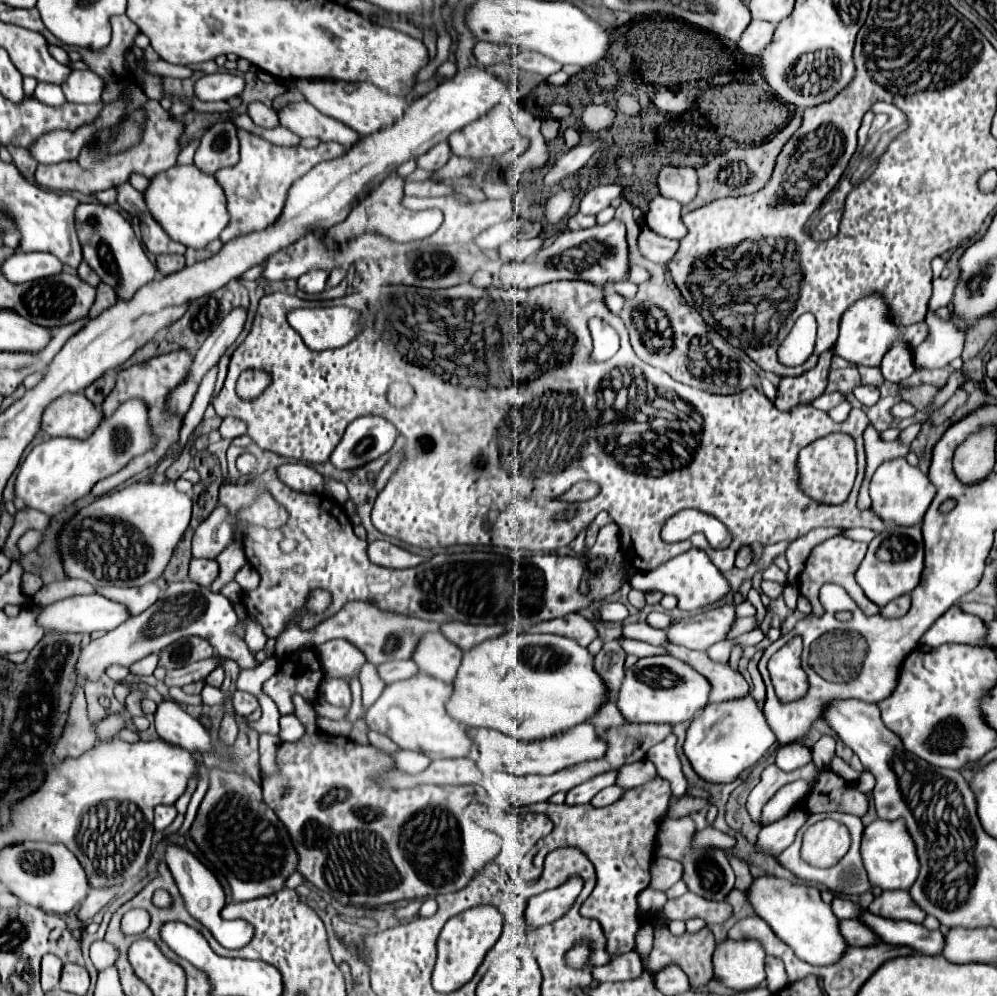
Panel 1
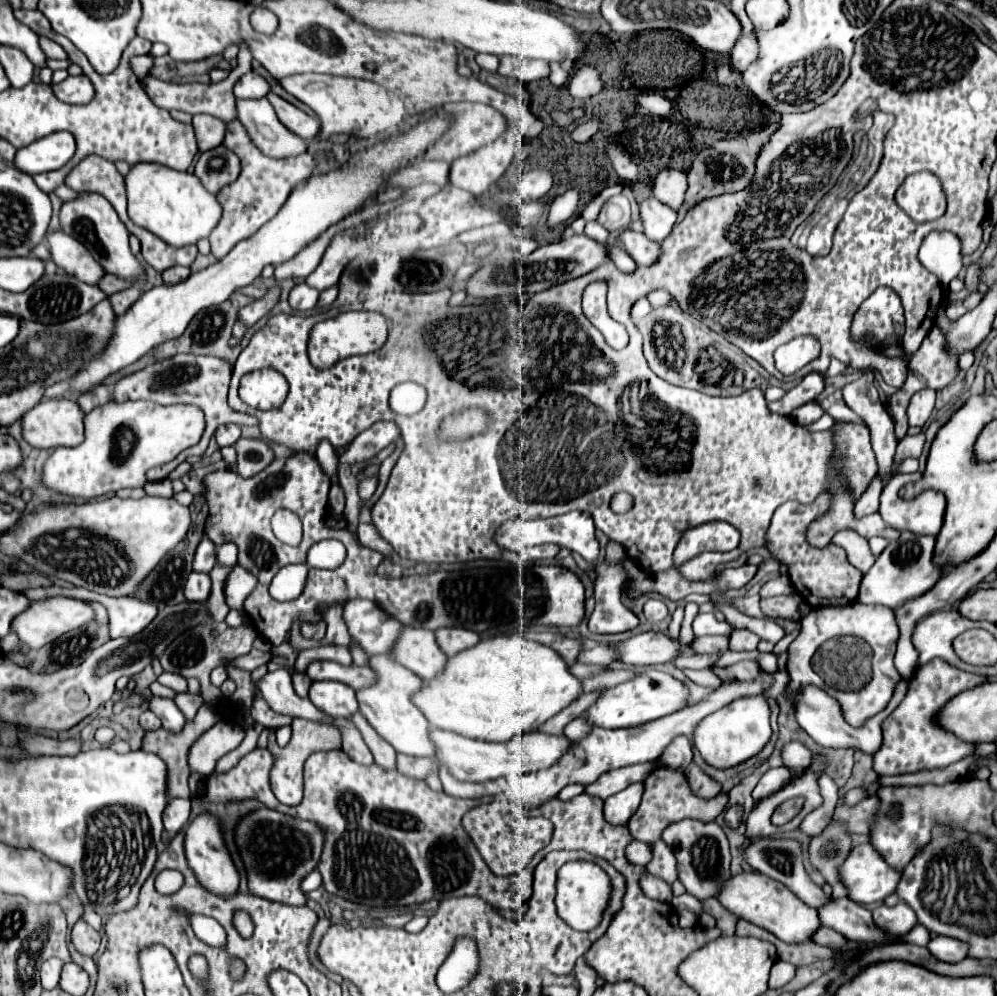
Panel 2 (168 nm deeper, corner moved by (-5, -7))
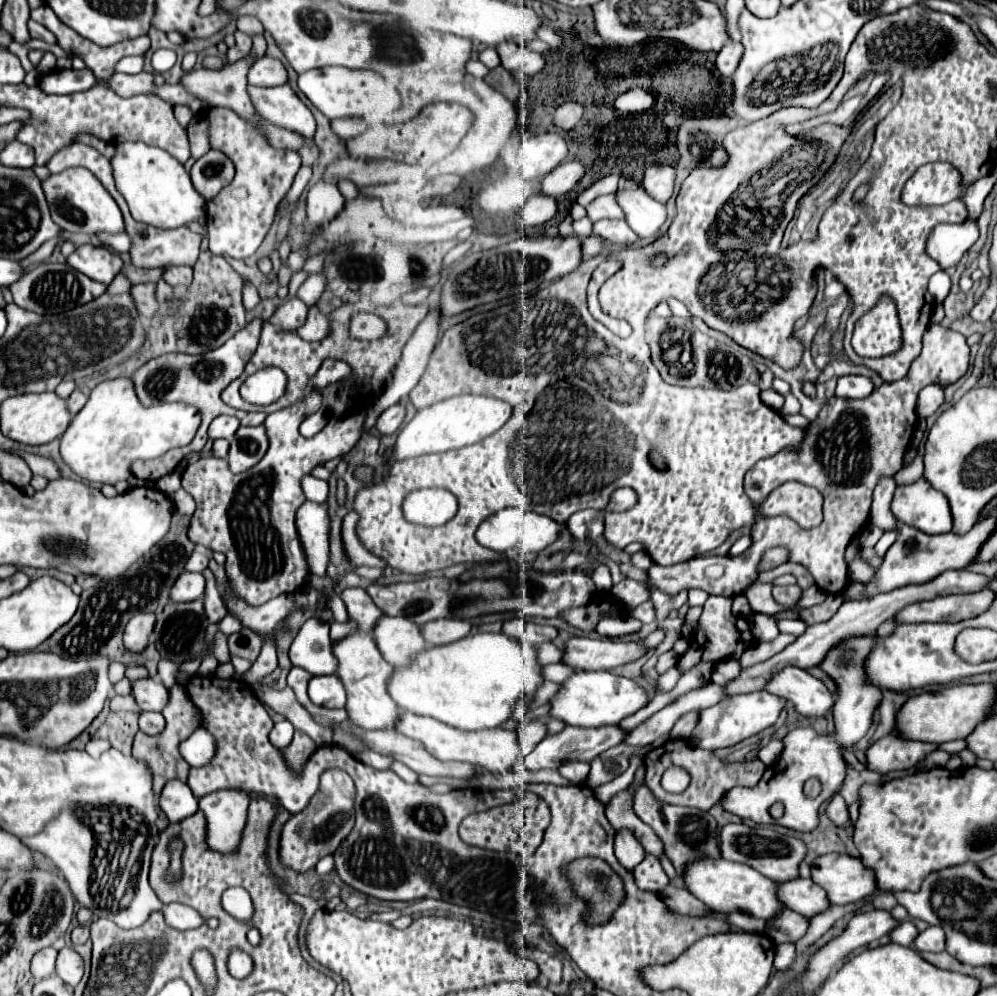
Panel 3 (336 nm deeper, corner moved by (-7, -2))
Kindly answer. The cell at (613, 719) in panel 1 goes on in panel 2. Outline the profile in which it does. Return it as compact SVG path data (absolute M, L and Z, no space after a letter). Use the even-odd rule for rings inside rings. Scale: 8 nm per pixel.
M575 718L573 722L569 722L569 724L565 726L565 736L569 736L571 742L577 742L577 740L581 740L589 730L591 730L591 726L589 726L587 720Z

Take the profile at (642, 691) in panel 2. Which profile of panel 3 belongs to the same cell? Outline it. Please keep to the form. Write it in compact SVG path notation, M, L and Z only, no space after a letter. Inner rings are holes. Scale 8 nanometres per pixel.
M581 671L569 677L561 691L551 699L549 715L565 721L567 725L579 727L603 727L603 725L619 725L629 715L637 713L649 703L649 693L637 681L613 675L609 671Z

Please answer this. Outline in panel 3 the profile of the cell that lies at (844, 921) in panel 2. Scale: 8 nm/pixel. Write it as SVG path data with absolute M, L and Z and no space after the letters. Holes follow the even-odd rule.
M811 879L789 881L787 885L779 885L779 899L793 911L803 913L805 917L815 917L831 907L827 891L819 889L819 885Z

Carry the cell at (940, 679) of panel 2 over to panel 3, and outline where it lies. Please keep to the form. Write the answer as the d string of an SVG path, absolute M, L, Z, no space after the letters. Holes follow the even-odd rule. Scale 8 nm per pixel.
M893 727L885 737L875 741L867 749L867 763L871 771L877 773L889 773L889 771L903 771L911 769L917 763L921 763L929 753L939 749L935 743L923 743L923 741L911 741L899 737L901 733Z

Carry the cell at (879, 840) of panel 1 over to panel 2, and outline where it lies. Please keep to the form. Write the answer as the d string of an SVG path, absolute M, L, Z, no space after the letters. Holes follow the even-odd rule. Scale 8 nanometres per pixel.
M869 842L853 848L837 872L847 890L847 898L857 904L883 902L893 894L901 878Z

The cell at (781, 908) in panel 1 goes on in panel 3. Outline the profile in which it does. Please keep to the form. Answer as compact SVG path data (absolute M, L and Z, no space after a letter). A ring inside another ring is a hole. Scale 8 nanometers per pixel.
M727 859L695 861L695 865L691 865L691 869L687 869L683 879L687 883L687 889L713 911L725 911L725 913L743 911L747 915L767 921L767 919L779 917L781 911L787 909L787 905L783 901L779 901L777 887L775 887L777 883L771 881L769 877L763 877L759 871L751 869L749 865L739 865L739 863L727 861Z

